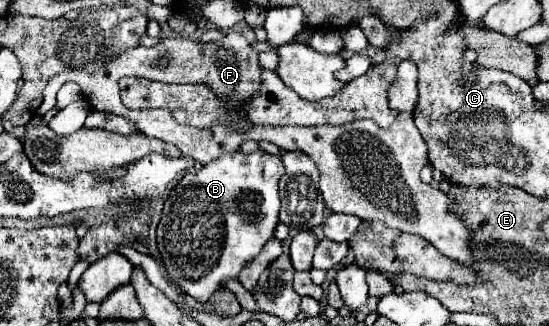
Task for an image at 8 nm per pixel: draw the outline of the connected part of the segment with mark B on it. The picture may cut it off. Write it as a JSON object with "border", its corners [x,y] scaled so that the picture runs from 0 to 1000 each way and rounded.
{"border":[[[479,460],[461,472],[421,466],[388,491],[384,503],[373,503],[355,534],[337,534],[311,583],[286,693],[286,761],[304,822],[308,859],[315,859],[337,902],[352,908],[366,933],[381,926],[413,859],[432,859],[439,822],[446,822],[446,810],[454,810],[475,773],[486,736],[497,730],[501,693],[508,687],[512,632],[505,558],[515,534],[519,515],[512,485]]]}

